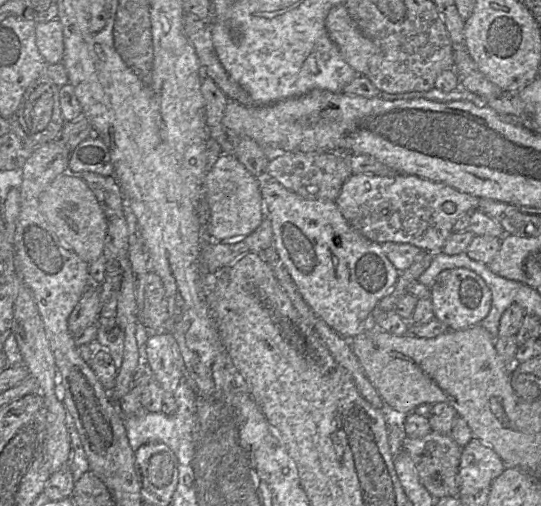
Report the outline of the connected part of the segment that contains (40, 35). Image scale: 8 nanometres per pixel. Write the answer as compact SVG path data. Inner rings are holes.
M59 19L36 24L36 45L47 64L58 64L62 61L63 26Z

